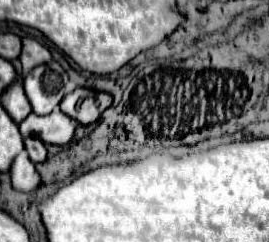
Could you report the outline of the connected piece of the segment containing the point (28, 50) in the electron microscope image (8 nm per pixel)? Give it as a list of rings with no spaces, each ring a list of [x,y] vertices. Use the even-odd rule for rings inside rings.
[[[23,38],[23,52],[21,52],[21,64],[23,64],[23,74],[29,74],[33,66],[39,66],[41,62],[51,62],[51,52],[41,46],[33,38]]]

